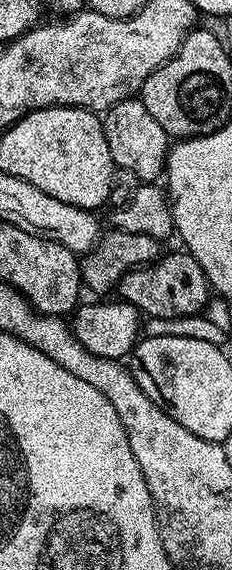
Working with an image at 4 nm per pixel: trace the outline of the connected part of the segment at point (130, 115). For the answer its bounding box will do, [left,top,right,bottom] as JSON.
[102,97,169,184]

